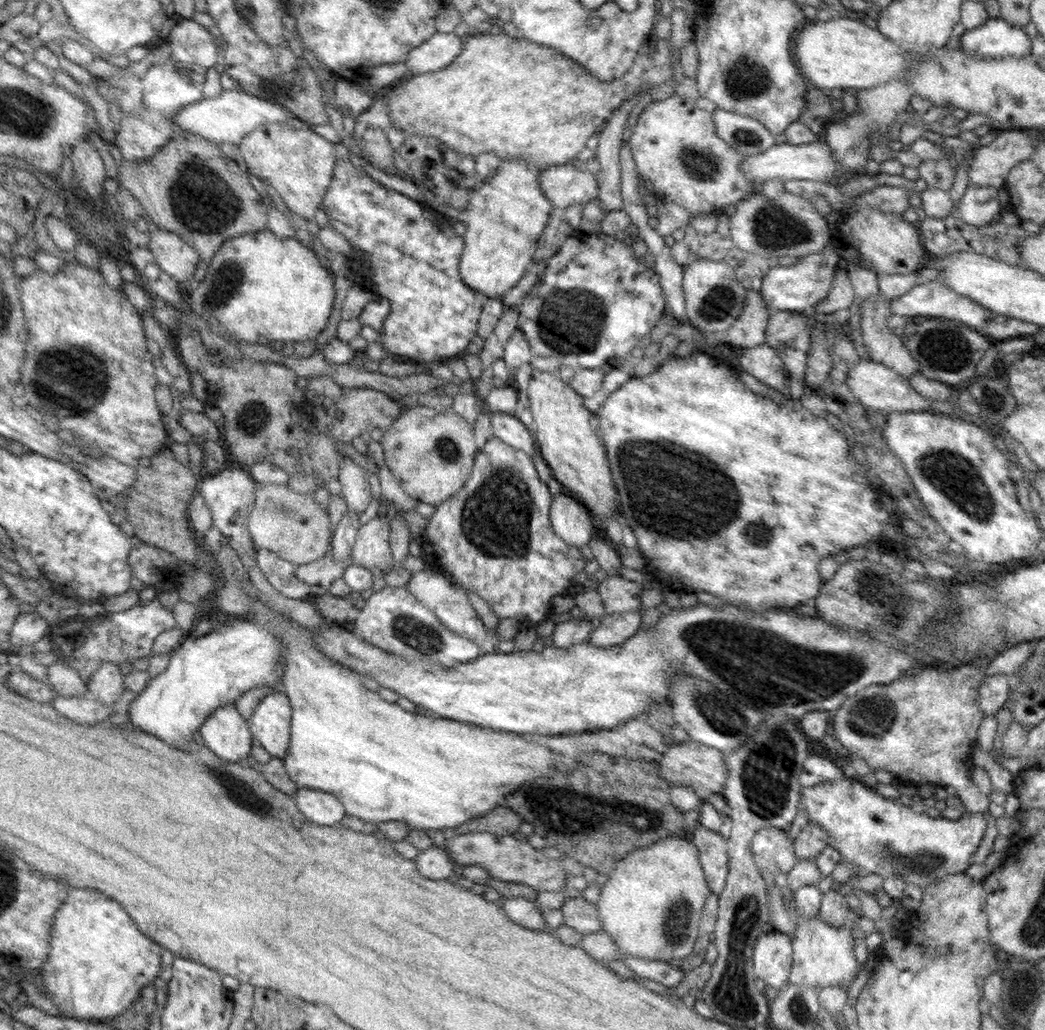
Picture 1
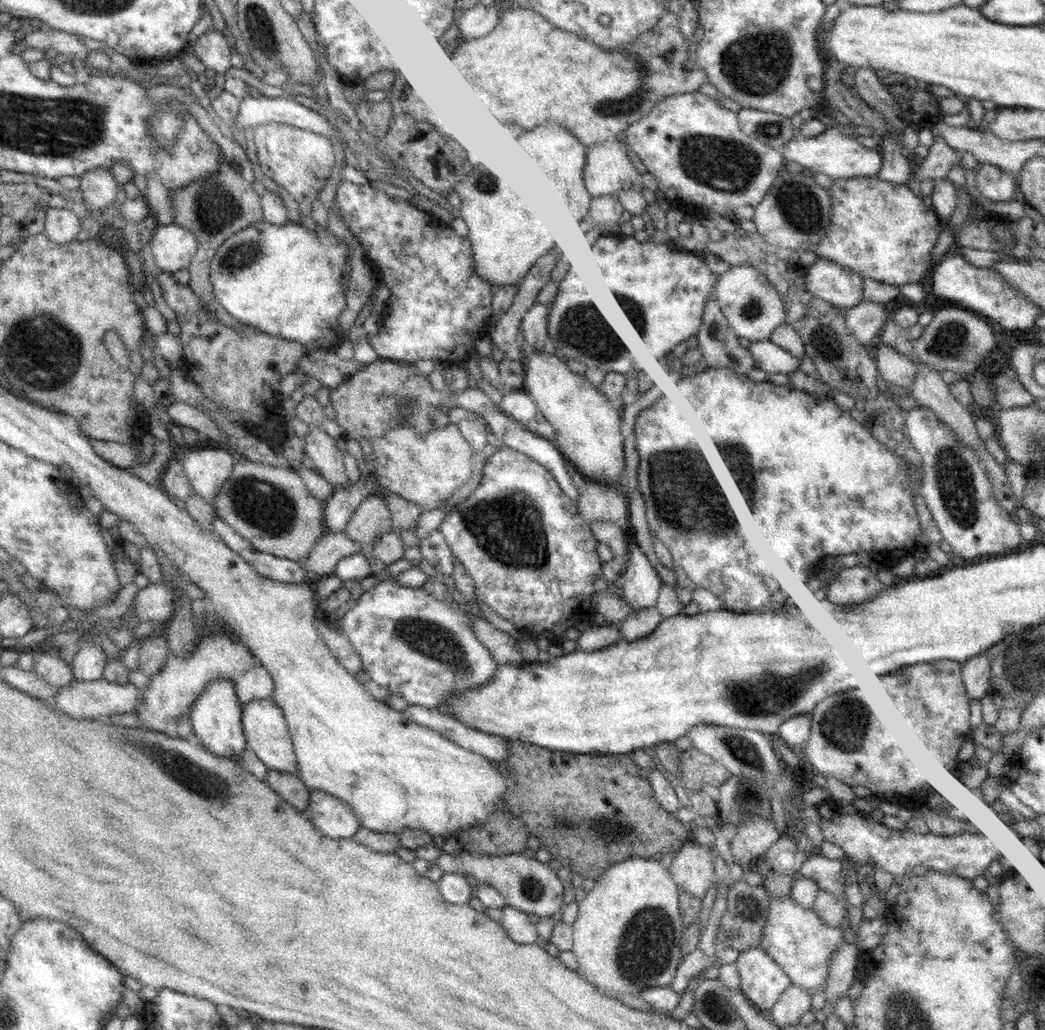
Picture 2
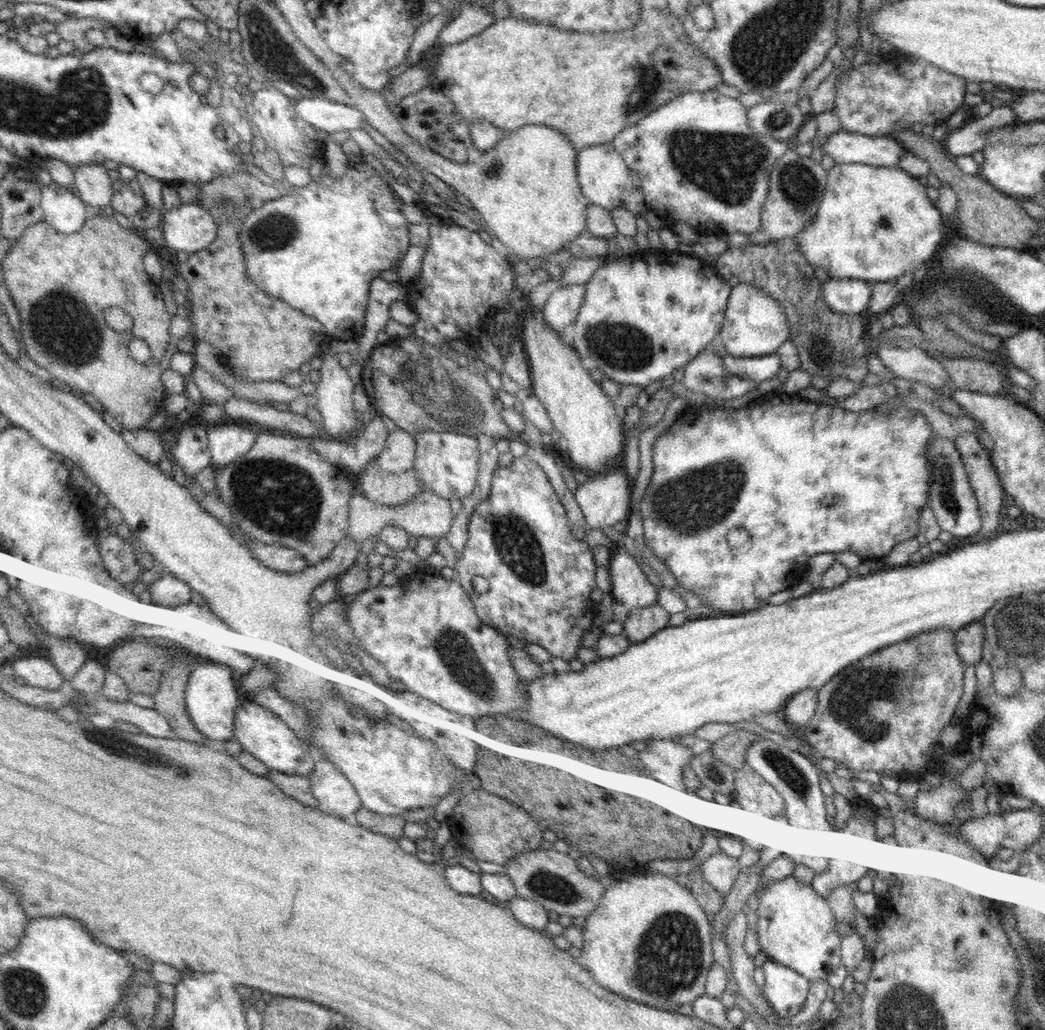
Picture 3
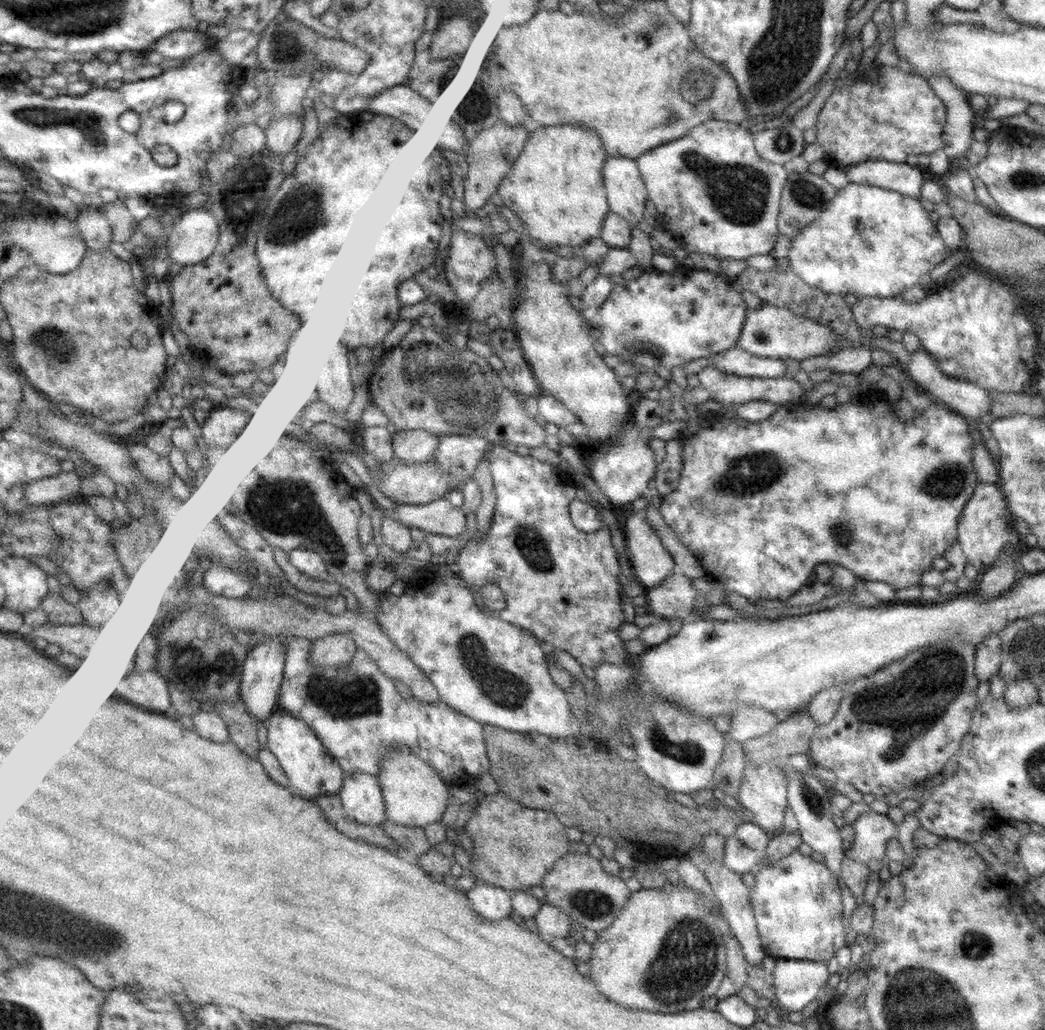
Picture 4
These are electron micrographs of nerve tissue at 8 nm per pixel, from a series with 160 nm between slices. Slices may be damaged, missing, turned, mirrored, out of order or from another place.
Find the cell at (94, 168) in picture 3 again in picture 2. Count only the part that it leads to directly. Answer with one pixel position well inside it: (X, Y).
(98, 187)

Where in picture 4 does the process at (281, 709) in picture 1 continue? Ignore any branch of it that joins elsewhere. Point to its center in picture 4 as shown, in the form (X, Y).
(308, 764)

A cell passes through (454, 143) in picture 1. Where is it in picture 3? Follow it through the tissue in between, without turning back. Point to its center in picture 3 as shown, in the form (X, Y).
(514, 74)

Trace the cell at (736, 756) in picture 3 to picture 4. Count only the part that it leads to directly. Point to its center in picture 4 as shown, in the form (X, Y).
(793, 737)

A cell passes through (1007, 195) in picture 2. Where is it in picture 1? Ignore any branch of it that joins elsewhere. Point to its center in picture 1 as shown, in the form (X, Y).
(978, 208)

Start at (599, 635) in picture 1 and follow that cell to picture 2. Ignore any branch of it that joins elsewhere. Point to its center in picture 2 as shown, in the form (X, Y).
(638, 625)

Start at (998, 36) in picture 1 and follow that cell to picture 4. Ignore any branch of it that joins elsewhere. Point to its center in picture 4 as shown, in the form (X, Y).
(1044, 7)

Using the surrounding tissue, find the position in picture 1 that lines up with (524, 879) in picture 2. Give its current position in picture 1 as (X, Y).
(524, 862)

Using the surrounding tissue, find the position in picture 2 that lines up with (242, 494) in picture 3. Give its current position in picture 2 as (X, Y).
(229, 506)

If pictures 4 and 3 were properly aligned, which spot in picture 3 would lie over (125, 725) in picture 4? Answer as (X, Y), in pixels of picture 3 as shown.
(73, 725)

